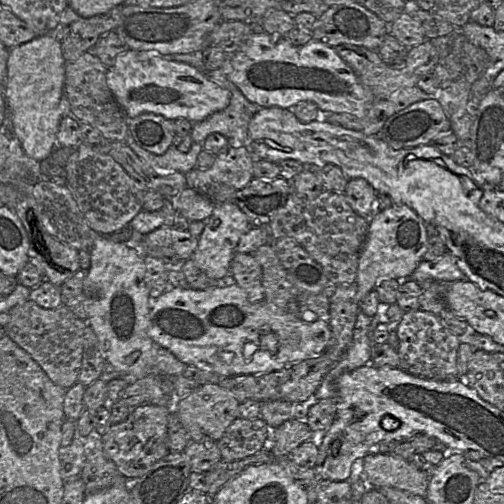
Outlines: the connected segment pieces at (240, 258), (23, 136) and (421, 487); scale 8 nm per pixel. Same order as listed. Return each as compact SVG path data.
M236 253L231 263L230 275L246 292L249 302L265 300L262 268L253 254Z
M40 35L10 49L4 96L11 116L11 135L20 141L25 154L37 161L47 159L56 149L63 118L60 100L64 95L65 70L61 42L54 35Z
M367 454L363 458L368 488L391 487L425 497L429 479L407 460L390 454Z

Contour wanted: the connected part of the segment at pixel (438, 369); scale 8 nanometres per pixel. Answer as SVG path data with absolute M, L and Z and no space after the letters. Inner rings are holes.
M423 310L404 312L396 327L396 334L399 340L398 368L426 379L463 379L457 367L458 348L462 342L444 326L438 316Z

